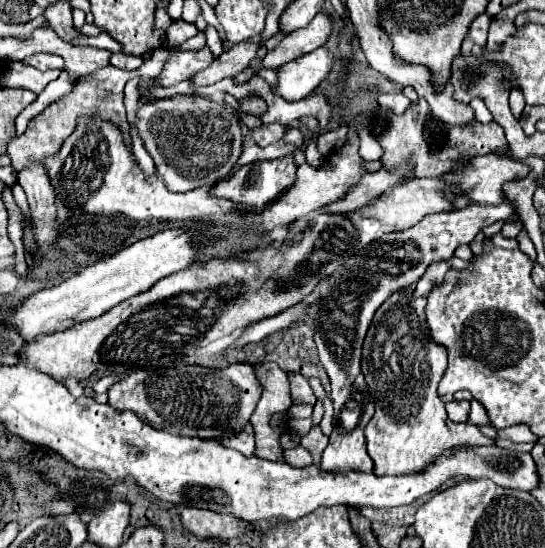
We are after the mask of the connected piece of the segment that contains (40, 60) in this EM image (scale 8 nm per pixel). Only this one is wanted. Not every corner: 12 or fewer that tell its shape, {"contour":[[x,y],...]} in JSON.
{"contour":[[32,55],[24,59],[41,71],[64,70],[64,59],[58,55]]}

